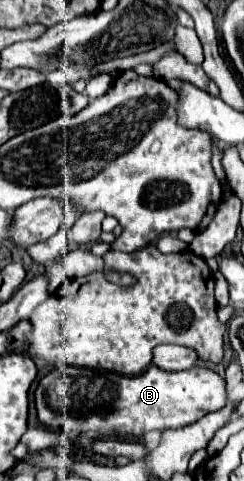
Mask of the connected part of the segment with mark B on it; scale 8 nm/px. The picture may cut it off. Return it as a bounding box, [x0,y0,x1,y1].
[35,366,225,436]

